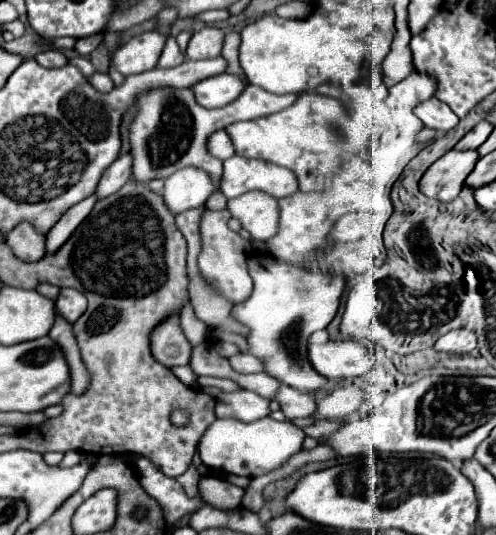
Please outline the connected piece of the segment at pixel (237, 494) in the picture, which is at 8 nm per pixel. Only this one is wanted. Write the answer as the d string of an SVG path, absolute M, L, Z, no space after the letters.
M204 476L200 480L200 494L208 504L212 504L220 510L234 510L234 508L240 506L244 490L230 484L228 480L214 478L214 476Z

